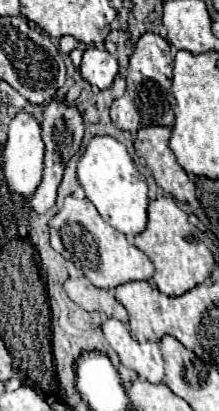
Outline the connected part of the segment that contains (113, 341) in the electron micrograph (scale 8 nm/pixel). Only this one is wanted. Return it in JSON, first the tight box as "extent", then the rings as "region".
{"extent":[102,319,164,383],"region":[[[106,319],[102,323],[108,345],[118,353],[122,365],[136,371],[138,377],[150,383],[162,383],[164,361],[158,343],[138,343],[132,339],[128,327],[118,319]]]}

